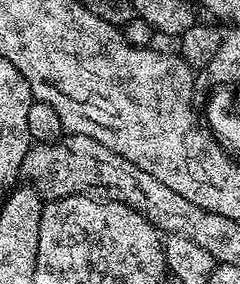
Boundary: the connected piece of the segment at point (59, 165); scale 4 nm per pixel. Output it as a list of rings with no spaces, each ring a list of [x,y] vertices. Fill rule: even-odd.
[[[71,132],[62,136],[56,144],[35,143],[20,170],[23,177],[30,175],[29,183],[45,201],[83,194],[85,198],[99,198],[102,202],[121,202],[137,210],[165,235],[186,237],[206,252],[216,250],[216,254],[220,254],[220,216],[198,208],[198,204],[190,204],[186,196],[178,196],[178,192],[166,188],[162,180],[154,180],[150,172],[142,172],[130,164],[130,160],[98,144],[98,140]]]

